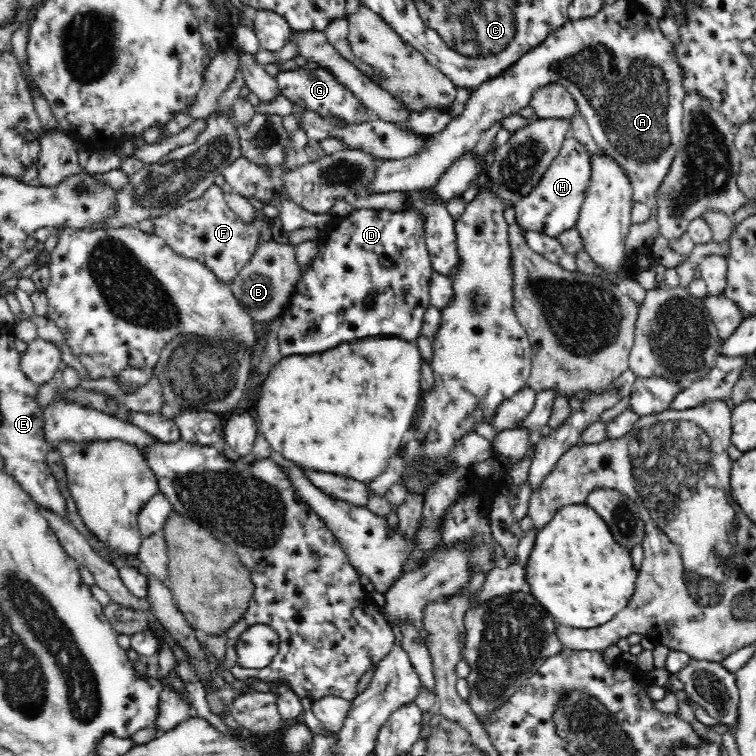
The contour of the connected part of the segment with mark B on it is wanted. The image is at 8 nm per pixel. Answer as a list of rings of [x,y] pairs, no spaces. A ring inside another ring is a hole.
[[[264,242],[257,246],[250,260],[239,270],[238,276],[229,283],[234,297],[240,307],[255,321],[268,322],[280,317],[283,309],[289,303],[301,278],[299,265],[296,261],[295,247],[292,244],[278,244],[278,242]]]

